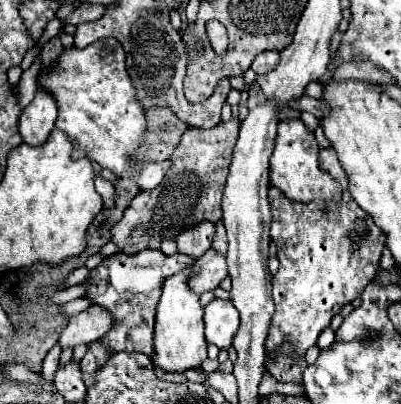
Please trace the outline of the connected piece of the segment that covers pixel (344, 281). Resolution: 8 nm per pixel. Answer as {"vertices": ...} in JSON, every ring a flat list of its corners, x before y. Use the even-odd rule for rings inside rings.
{"vertices":[[327,147,327,149,321,149,321,153,319,153,319,161,321,161,321,167,325,169,325,171,329,171,333,177,337,177,337,181,341,181,343,183,343,203,341,203,341,207,337,207,337,209,321,209,321,207,317,207,315,203,309,203,309,205,305,205,305,203,293,203,293,201,289,201,277,187,269,187,269,203,271,203,271,209,273,209,273,221,271,221,271,239,273,239,273,243,277,243,277,247,279,247,279,251,277,251,277,259,279,259,279,271,277,271,277,275,273,277,273,301,275,301,275,315,273,315,273,319,271,319,271,329,269,329,269,337,267,337,267,355,269,357,273,357,275,355,275,351,283,345,283,343,289,343,293,349,295,349,295,353,297,355,305,355,307,353,307,349,309,347,313,347,313,345,317,345,317,337,319,337,319,333,331,323,331,319,333,319,333,315,335,313,339,313,341,311,341,307,343,305,347,305,347,303,351,303,355,297,359,297,361,295,361,289,367,285,367,283,371,283,373,279,375,279,375,275,377,275,377,271,379,271,379,259,381,259,381,253,383,253,383,249,385,249,385,235,383,235,383,231,375,225,375,221,355,203,355,199,351,197,351,193,349,193,349,179,347,179,347,175,345,175,345,171,343,171,343,165,339,163,339,159,337,155,335,155,335,149,333,147]]}

